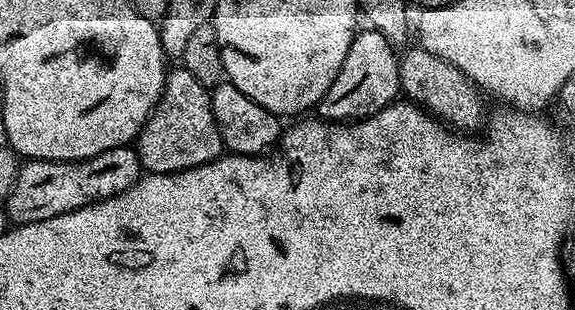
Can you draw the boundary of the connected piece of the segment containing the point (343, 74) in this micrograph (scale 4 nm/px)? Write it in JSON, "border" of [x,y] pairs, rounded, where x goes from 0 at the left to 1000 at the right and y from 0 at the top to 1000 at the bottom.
{"border":[[[624,94],[612,129],[612,155],[605,155],[605,181],[598,181],[591,232],[584,232],[584,258],[577,258],[577,284],[570,284],[553,332],[551,365],[591,397],[643,381],[677,342],[694,313],[699,271],[692,229],[696,187],[690,171],[685,177],[685,161],[687,152],[659,97]]]}

